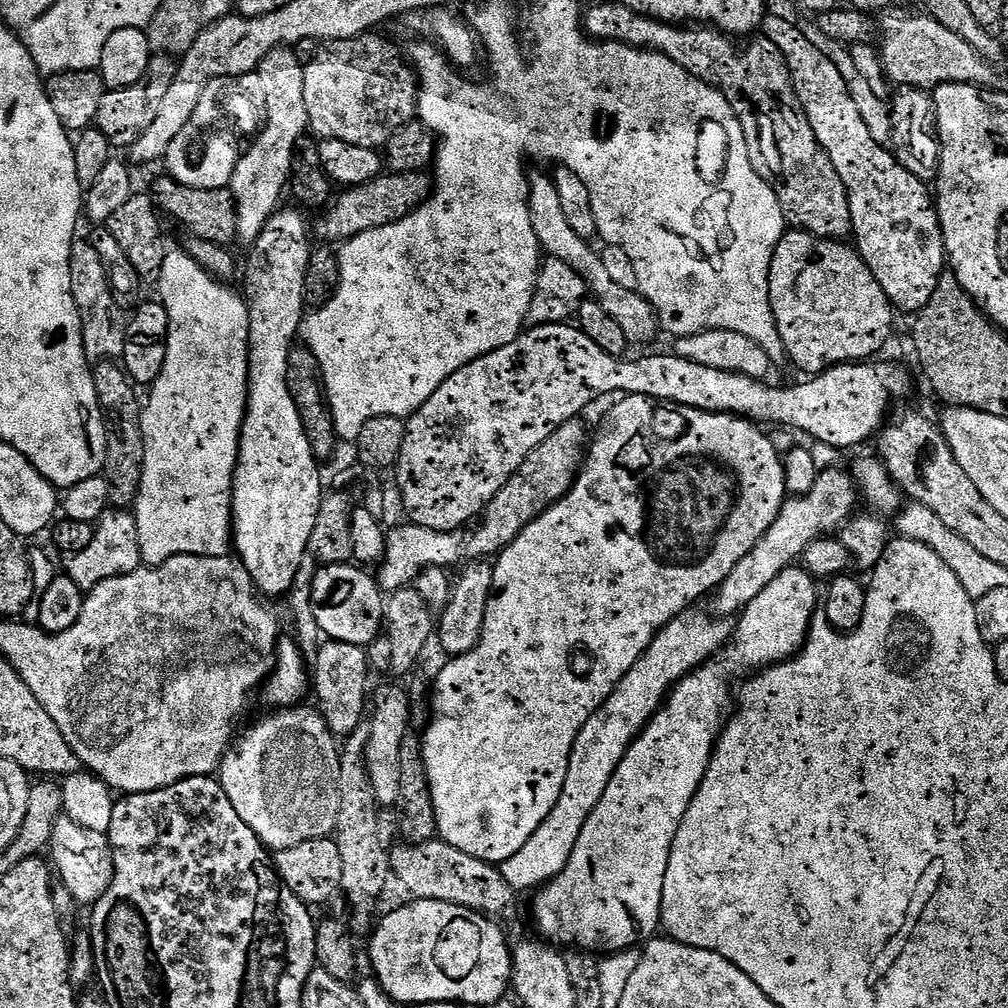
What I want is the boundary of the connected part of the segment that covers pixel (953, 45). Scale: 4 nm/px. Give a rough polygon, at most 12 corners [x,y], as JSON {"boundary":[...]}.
{"boundary":[[885,13],[893,85],[995,85],[996,68],[929,15]]}

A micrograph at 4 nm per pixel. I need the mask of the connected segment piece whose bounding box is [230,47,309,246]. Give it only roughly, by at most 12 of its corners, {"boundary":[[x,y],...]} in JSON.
{"boundary":[[261,61],[268,118],[236,161],[236,240],[255,244],[309,131],[304,65]]}

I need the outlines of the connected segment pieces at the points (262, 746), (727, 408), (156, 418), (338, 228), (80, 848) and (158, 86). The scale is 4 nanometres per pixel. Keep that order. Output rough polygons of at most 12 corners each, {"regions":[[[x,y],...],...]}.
{"regions":[[[312,706],[258,721],[220,761],[269,850],[331,837],[341,749]],[[604,352],[615,391],[792,428],[846,450],[910,380],[879,360],[802,384]],[[187,251],[158,277],[140,413],[145,565],[227,556],[248,305]],[[427,171],[351,185],[313,233],[347,243],[415,212],[432,195]],[[61,815],[49,848],[67,892],[90,906],[113,880],[107,833]],[[153,55],[141,80],[103,93],[94,127],[128,150],[153,125],[177,61]]]}

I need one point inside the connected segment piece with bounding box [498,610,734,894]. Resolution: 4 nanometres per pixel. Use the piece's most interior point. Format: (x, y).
(688, 640)

